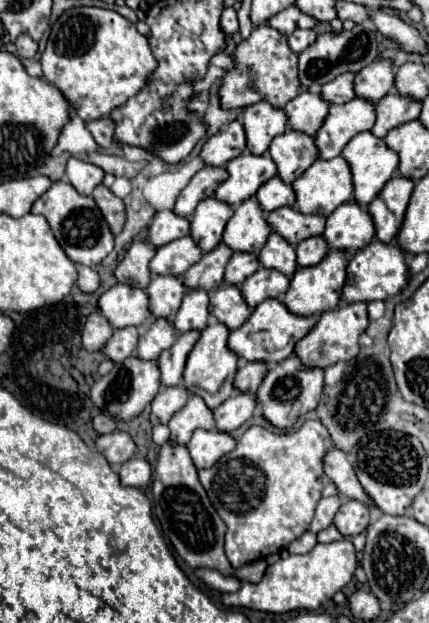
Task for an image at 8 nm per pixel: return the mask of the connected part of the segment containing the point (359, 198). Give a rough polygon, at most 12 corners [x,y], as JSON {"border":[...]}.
{"border":[[372,132],[342,150],[354,200],[368,206],[398,170],[398,154]]}

